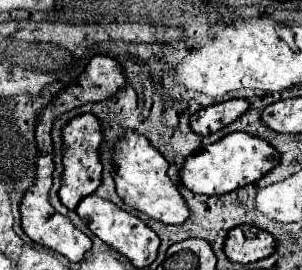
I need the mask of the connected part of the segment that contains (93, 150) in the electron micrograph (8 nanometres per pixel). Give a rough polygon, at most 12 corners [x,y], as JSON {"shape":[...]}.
{"shape":[[92,114],[64,130],[60,200],[68,210],[102,178],[102,122]]}

